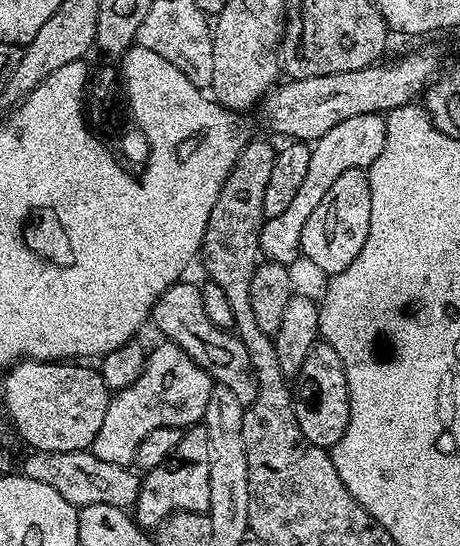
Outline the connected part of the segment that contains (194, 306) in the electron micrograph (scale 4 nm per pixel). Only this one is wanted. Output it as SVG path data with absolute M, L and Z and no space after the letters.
M180 279L157 299L151 310L150 320L164 333L166 340L181 347L211 376L212 382L229 387L237 399L241 399L244 407L257 399L257 379L253 371L253 363L249 359L249 351L245 343L234 332L218 329L208 319L203 310L203 291L197 284L190 285L187 279Z

